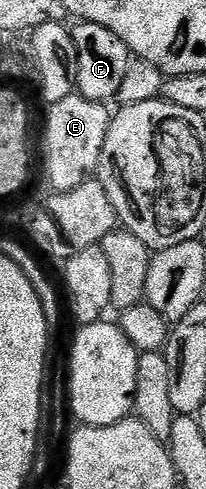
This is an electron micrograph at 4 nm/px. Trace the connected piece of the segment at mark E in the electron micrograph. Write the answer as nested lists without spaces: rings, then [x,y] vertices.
[[[73,94],[47,109],[48,121],[44,124],[44,168],[48,171],[48,180],[55,191],[74,190],[74,186],[85,184],[99,169],[102,146],[106,146],[106,134],[113,117],[108,108],[107,103]]]

